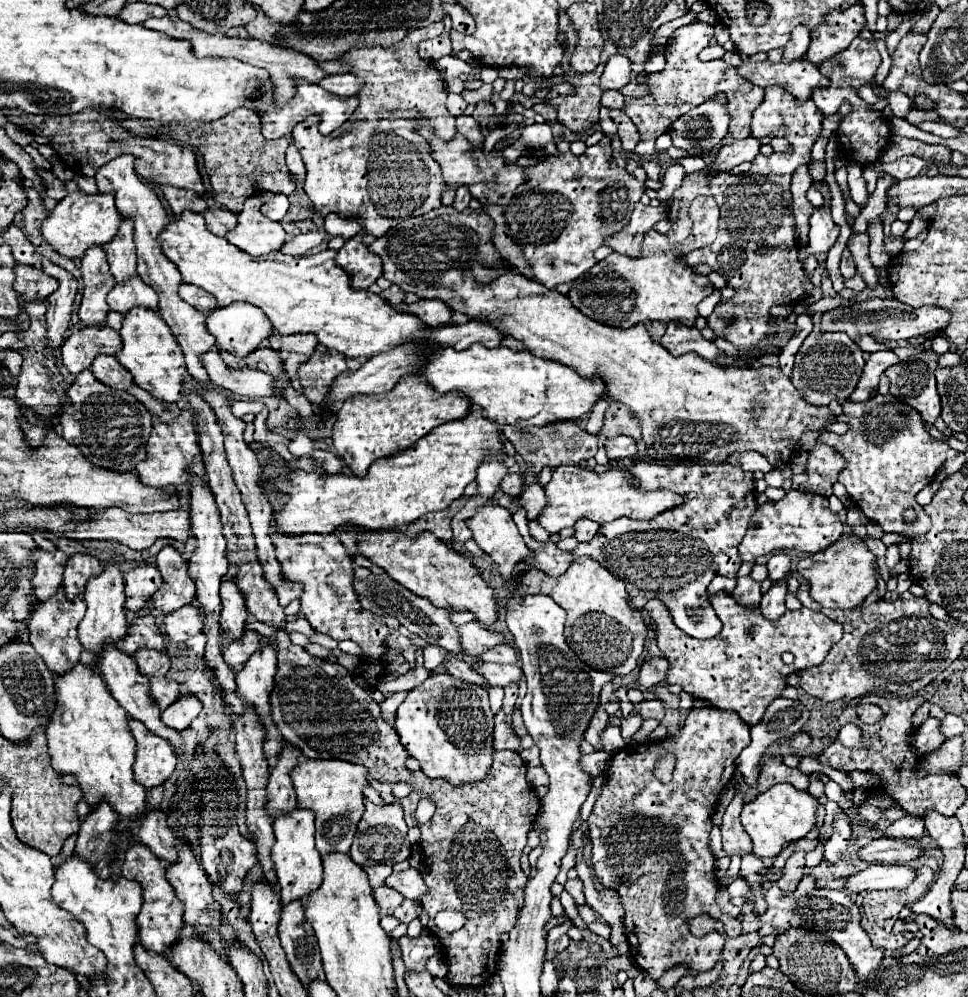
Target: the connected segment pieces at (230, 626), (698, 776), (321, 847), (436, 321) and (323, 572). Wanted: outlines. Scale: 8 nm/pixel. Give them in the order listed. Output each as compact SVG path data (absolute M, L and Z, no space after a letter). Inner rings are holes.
M226 579L226 581L222 583L220 597L222 597L222 613L220 613L222 629L224 629L234 641L238 641L238 639L242 639L242 635L244 635L246 617L248 617L248 611L246 611L244 599L242 599L242 593L238 591L238 585L234 585L230 579Z
M692 709L686 717L686 725L682 727L682 739L675 739L679 733L669 735L662 743L644 743L644 745L628 745L626 751L618 751L612 755L610 765L606 769L606 785L598 795L592 811L592 819L588 821L588 837L592 841L592 869L596 881L604 889L612 889L618 893L620 903L624 907L624 927L630 943L630 953L636 965L650 973L654 981L658 981L664 971L684 963L690 975L698 975L714 969L720 961L720 953L724 949L726 939L698 939L690 935L688 921L706 913L714 919L720 919L726 925L726 937L738 937L742 927L740 921L722 911L716 903L718 881L714 875L716 857L710 849L710 815L714 811L716 799L726 783L732 779L736 771L734 759L742 753L750 743L750 727L738 719L738 715L730 711L718 713L718 709ZM660 749L666 749L676 758L674 777L670 783L662 783L654 777L654 761L660 755Z
M300 759L298 765L290 771L290 777L296 791L298 807L310 809L316 815L316 849L320 851L320 855L348 855L352 833L356 833L358 821L364 813L362 789L368 785L366 769L338 759Z
M418 299L416 303L406 305L402 311L416 315L430 329L452 323L452 309L438 299Z
M272 533L276 545L276 557L282 565L282 577L286 581L296 581L304 585L304 593L300 595L300 611L310 621L312 629L324 635L330 635L336 641L350 639L362 649L364 665L376 663L388 651L386 637L388 627L382 617L360 609L356 593L352 589L354 567L348 551L338 541L336 535L278 535Z

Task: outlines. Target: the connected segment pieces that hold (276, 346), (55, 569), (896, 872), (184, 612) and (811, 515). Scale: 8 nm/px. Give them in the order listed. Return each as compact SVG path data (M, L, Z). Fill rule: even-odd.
M274 333L270 339L270 349L274 351L294 351L294 353L304 353L312 355L318 339L314 335L278 335Z
M34 549L30 557L36 563L36 575L32 579L34 595L38 597L38 601L48 601L62 587L62 575L64 575L68 555L58 549L52 553Z
M870 865L868 869L848 877L844 887L852 893L872 891L872 889L904 889L916 871L908 865Z
M194 605L182 607L164 617L164 633L176 643L194 637L196 633L200 633L200 629L202 629L202 611L198 611Z
M790 491L780 501L766 501L758 507L754 513L754 519L748 527L746 537L740 543L740 557L742 561L752 561L760 555L772 553L772 551L788 551L796 549L802 553L818 553L836 543L842 537L842 521L836 513L828 507L828 497L806 493L806 491ZM746 551L750 555L746 555Z

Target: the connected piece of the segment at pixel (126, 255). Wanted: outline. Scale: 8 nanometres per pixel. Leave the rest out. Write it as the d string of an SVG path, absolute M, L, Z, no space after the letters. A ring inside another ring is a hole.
M124 219L118 235L114 237L114 243L104 247L116 283L126 283L126 279L136 275L136 245L132 235L132 221Z

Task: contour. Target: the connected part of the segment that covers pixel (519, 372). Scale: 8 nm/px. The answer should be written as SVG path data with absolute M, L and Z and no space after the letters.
M474 345L460 353L446 347L446 351L426 367L422 377L440 393L466 393L472 403L484 409L490 421L514 427L522 423L542 427L558 421L580 421L606 397L606 383L598 373L582 377L558 361L536 357L530 351L512 351L508 347L484 349Z

